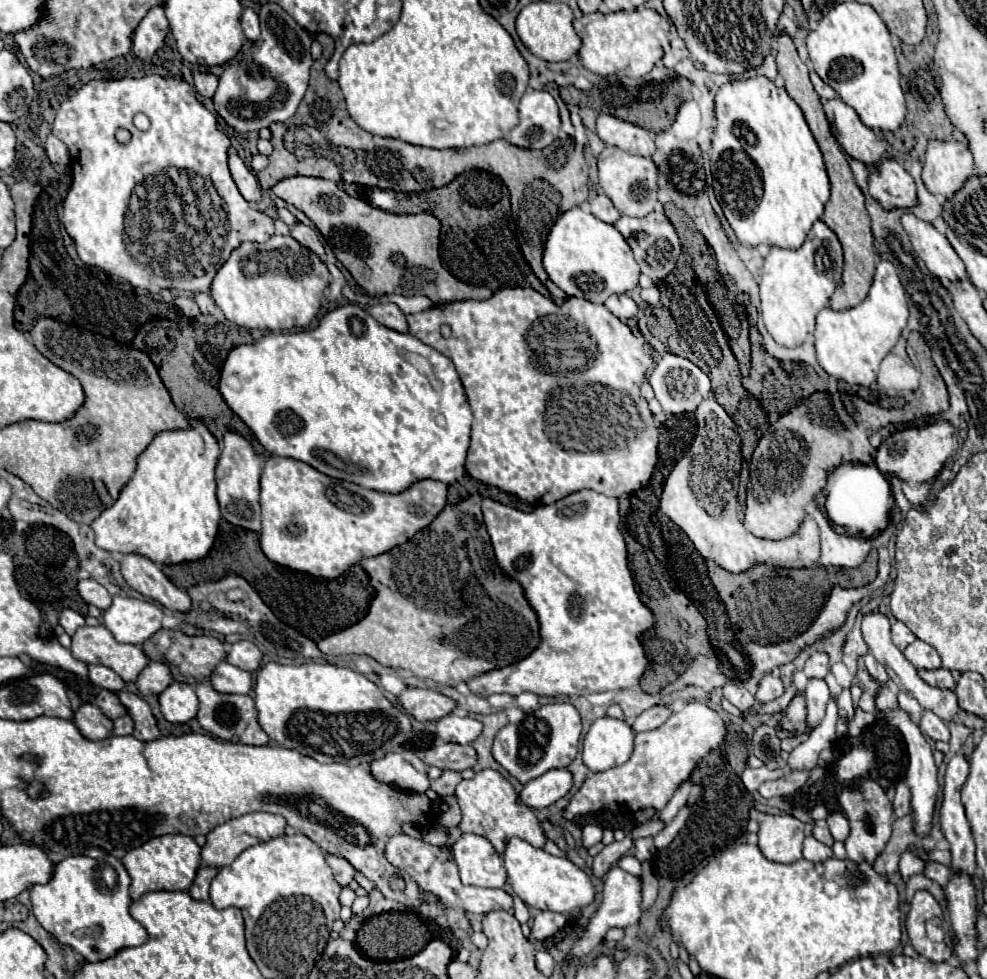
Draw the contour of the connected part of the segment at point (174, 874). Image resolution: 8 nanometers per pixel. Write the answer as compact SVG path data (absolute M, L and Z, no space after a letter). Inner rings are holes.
M176 834L152 838L146 844L142 844L140 848L130 850L122 858L122 862L124 862L124 866L126 866L126 870L132 878L130 898L136 902L148 892L188 890L190 884L194 882L194 876L196 876L198 868L200 868L200 852L202 852L202 848L194 842L194 838L176 836Z

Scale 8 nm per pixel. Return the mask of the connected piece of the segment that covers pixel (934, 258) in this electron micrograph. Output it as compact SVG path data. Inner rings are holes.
M906 212L902 216L902 224L914 244L914 250L926 262L930 274L934 274L942 282L968 280L962 260L958 260L958 254L954 252L954 248L950 248L946 236L942 236L932 224L922 222L912 212Z

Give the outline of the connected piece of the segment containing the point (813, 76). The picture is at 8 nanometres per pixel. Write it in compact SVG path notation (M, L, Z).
M810 70L810 80L812 80L812 84L814 84L814 90L818 92L818 96L822 98L822 100L832 100L832 98L836 98L838 94L826 84L826 82L822 82L820 80L820 76L814 72L814 70Z

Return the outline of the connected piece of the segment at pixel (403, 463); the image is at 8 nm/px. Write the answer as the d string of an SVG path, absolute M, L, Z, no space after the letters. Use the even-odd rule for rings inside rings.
M344 304L344 306L338 306L330 312L326 312L318 320L318 326L312 330L280 332L280 334L270 332L252 344L234 346L230 350L230 356L226 356L226 360L222 364L220 394L222 394L224 402L230 406L230 410L242 418L242 422L254 432L258 442L270 454L302 460L302 462L314 466L316 470L324 472L326 476L348 480L348 482L360 484L364 488L372 488L378 492L392 492L392 494L406 490L410 484L414 484L416 480L422 480L422 478L432 478L432 480L440 480L444 484L452 484L464 476L464 460L466 460L466 450L468 450L468 442L470 442L472 412L470 412L470 406L468 406L468 400L464 394L464 386L458 378L454 364L446 356L436 352L434 348L422 344L416 336L394 332L394 330L378 324L366 310L362 310L356 304ZM402 352L412 352L414 356L420 356L422 364L420 366L410 364L408 360L404 360ZM426 362L430 364L432 374L426 374Z

